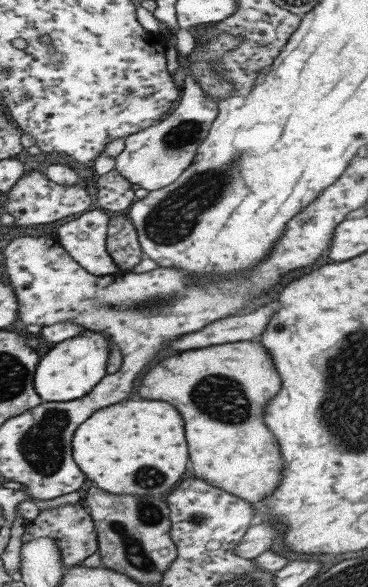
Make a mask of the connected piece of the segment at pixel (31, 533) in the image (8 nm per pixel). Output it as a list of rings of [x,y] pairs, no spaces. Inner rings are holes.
[[[81,500],[74,504],[65,504],[55,509],[46,509],[38,512],[35,521],[24,521],[25,530],[21,537],[22,543],[48,537],[55,540],[62,553],[63,565],[70,569],[82,566],[82,563],[99,551],[99,534],[97,533],[93,518],[85,503]]]

